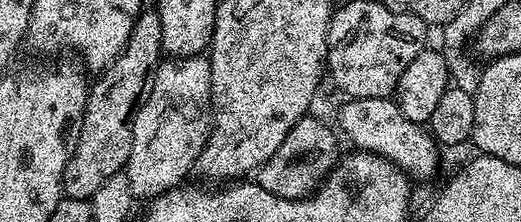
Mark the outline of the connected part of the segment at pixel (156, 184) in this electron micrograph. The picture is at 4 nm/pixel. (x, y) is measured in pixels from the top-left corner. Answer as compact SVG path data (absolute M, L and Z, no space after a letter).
M201 55L161 60L160 66L156 68L150 99L146 99L146 103L132 120L132 146L126 172L130 179L133 198L151 199L168 189L177 188L187 178L184 176L193 172L198 155L208 141L210 130L212 130L212 84L208 57Z

